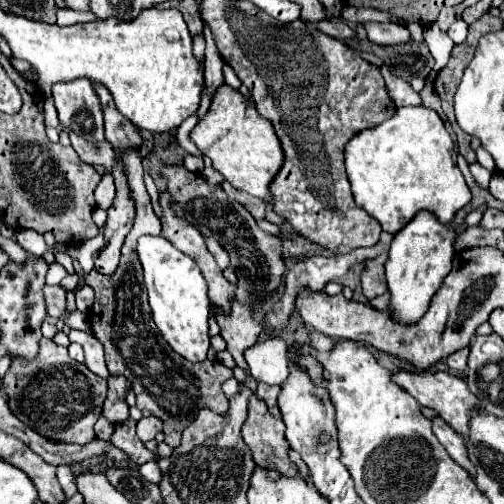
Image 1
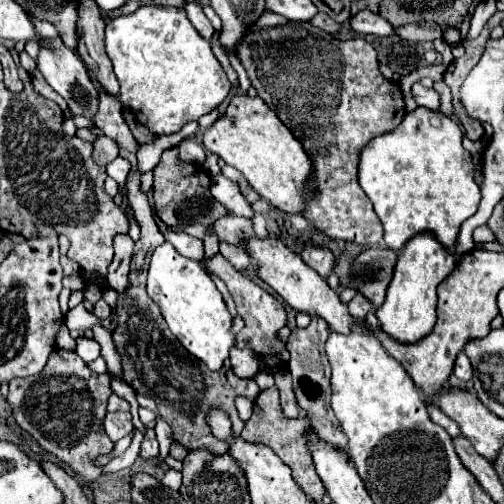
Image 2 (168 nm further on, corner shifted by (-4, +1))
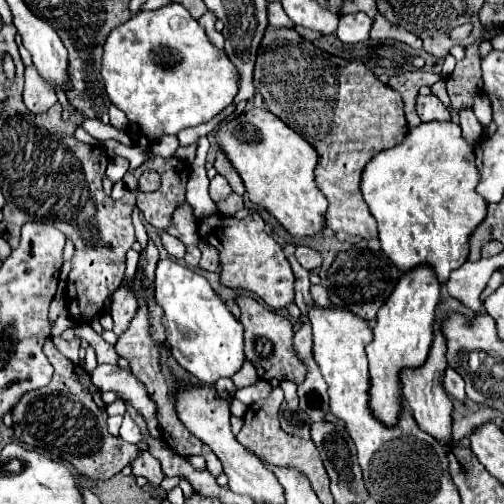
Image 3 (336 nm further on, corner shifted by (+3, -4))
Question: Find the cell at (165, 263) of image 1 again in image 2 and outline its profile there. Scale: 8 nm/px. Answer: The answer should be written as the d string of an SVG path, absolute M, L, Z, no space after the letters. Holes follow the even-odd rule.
M162 243L152 253L148 295L160 307L162 317L184 349L204 361L210 371L218 371L228 357L228 351L234 347L234 335L230 337L232 317L228 315L224 299L204 267L194 259L182 257L170 243Z

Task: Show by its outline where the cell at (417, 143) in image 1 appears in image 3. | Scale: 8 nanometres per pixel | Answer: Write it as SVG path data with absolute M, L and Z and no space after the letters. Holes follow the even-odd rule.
M427 122L411 128L401 144L375 154L363 170L363 198L379 224L379 240L383 252L395 262L401 272L411 272L417 266L429 266L445 284L449 274L463 266L469 256L469 238L487 214L487 202L477 194L477 166L473 146L461 136L461 126L455 122Z

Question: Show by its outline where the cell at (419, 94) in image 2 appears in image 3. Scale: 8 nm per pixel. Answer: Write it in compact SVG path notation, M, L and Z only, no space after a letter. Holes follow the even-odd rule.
M429 94L429 96L419 96L417 98L417 112L423 122L433 122L433 120L451 120L451 112L443 102Z

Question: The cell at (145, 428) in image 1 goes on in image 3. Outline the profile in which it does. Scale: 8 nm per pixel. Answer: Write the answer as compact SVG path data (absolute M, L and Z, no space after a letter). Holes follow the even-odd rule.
M145 450L145 452L141 452L141 456L133 462L133 474L135 476L143 476L143 478L147 478L147 482L153 486L153 488L159 488L159 484L161 484L161 480L165 478L165 474L161 472L161 466L159 466L159 462Z

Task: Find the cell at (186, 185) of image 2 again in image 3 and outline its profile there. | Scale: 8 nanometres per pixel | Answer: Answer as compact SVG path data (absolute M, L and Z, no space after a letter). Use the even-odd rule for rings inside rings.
M151 156L145 164L141 164L139 168L125 174L123 180L131 190L137 186L137 180L143 174L143 170L157 170L161 174L161 188L157 192L139 194L137 208L143 212L145 220L151 226L165 230L171 224L171 216L173 216L175 208L181 202L185 202L185 186L187 186L189 166L177 158Z

